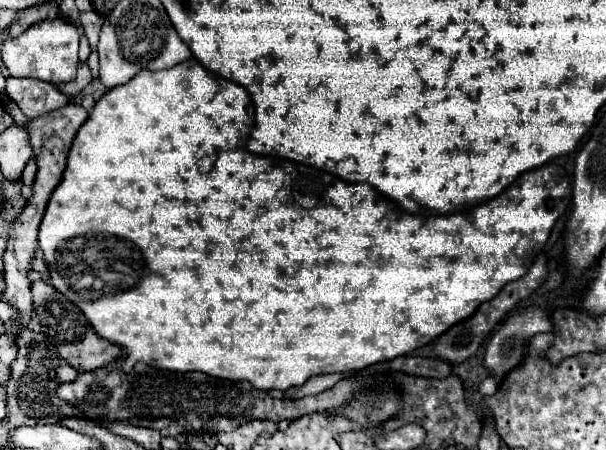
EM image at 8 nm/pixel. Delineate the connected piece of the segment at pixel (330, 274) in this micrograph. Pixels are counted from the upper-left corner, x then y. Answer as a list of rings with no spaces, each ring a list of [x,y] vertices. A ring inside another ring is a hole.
[[[195,57],[171,67],[171,69],[163,69],[163,71],[141,71],[137,73],[137,77],[133,77],[129,83],[125,85],[117,85],[113,89],[109,89],[107,93],[103,93],[103,97],[95,103],[95,109],[93,113],[89,115],[89,119],[81,125],[81,129],[77,131],[75,139],[73,139],[73,145],[69,149],[69,157],[67,157],[67,169],[63,173],[63,179],[61,183],[55,187],[49,203],[47,203],[47,209],[45,209],[45,215],[43,215],[43,221],[41,221],[41,227],[39,227],[39,247],[47,259],[47,265],[49,265],[49,283],[53,283],[53,287],[63,293],[69,301],[73,301],[87,317],[87,321],[93,325],[93,329],[107,341],[113,341],[117,347],[121,347],[121,353],[125,355],[123,359],[123,371],[131,371],[135,363],[147,363],[147,365],[153,365],[153,367],[159,367],[159,369],[167,369],[167,371],[179,371],[179,373],[185,373],[185,371],[201,371],[201,373],[207,373],[211,377],[217,377],[217,379],[229,379],[229,381],[251,381],[251,385],[255,389],[261,389],[261,391],[267,391],[267,389],[289,389],[293,385],[303,385],[309,377],[313,375],[323,375],[323,373],[347,373],[347,371],[359,371],[363,367],[369,367],[373,363],[379,363],[379,361],[387,361],[387,359],[395,359],[399,355],[407,355],[409,351],[421,347],[421,345],[427,345],[431,343],[437,335],[441,335],[443,331],[447,331],[451,325],[467,319],[469,315],[475,313],[475,309],[489,301],[491,297],[495,297],[501,287],[507,283],[507,281],[513,281],[513,279],[519,279],[523,277],[529,267],[533,265],[533,259],[537,257],[537,253],[543,251],[547,239],[549,239],[549,233],[555,225],[555,221],[567,211],[569,203],[571,203],[571,181],[567,177],[567,173],[559,167],[559,165],[543,165],[541,169],[531,169],[527,175],[521,175],[521,183],[513,183],[511,189],[505,189],[505,193],[493,197],[493,201],[483,202],[480,205],[474,206],[474,209],[469,209],[467,213],[457,213],[457,215],[445,215],[445,217],[425,217],[425,215],[411,215],[411,213],[405,213],[403,209],[399,209],[393,201],[389,201],[385,195],[377,193],[371,185],[365,185],[365,183],[345,183],[341,181],[339,177],[333,177],[325,171],[319,171],[319,169],[313,169],[313,167],[303,167],[299,163],[293,163],[293,161],[285,161],[285,159],[273,159],[273,157],[257,157],[253,153],[247,151],[247,137],[249,137],[249,131],[251,131],[251,125],[253,125],[253,101],[251,101],[251,95],[247,93],[245,87],[233,83],[233,81],[227,81],[223,77],[219,77],[219,83],[217,83],[217,73],[205,69]],[[207,153],[219,153],[217,155],[217,161],[215,161],[215,169],[209,171],[207,175],[199,173],[197,169],[197,161],[201,157],[205,157]],[[299,199],[323,199],[323,203],[315,201],[315,207],[313,205],[301,205]]]

